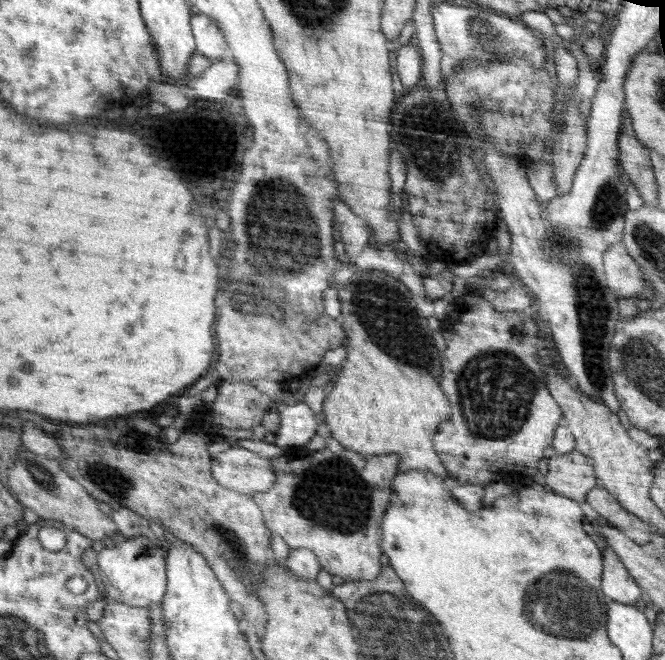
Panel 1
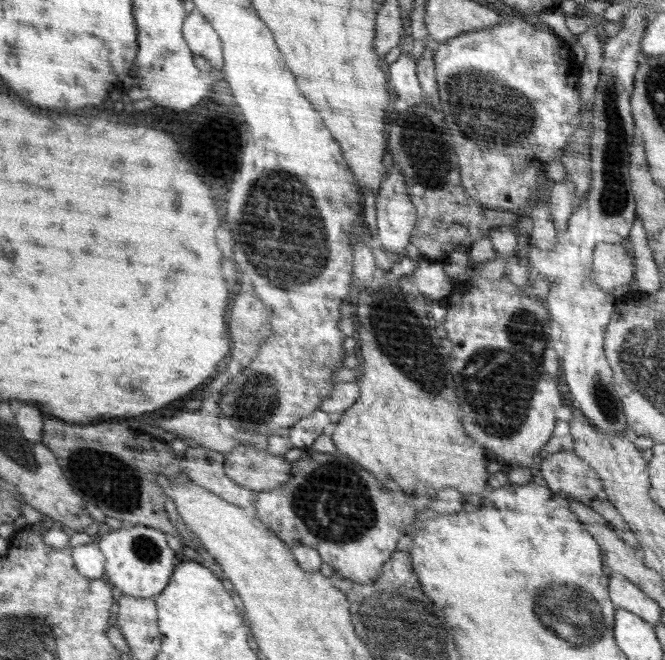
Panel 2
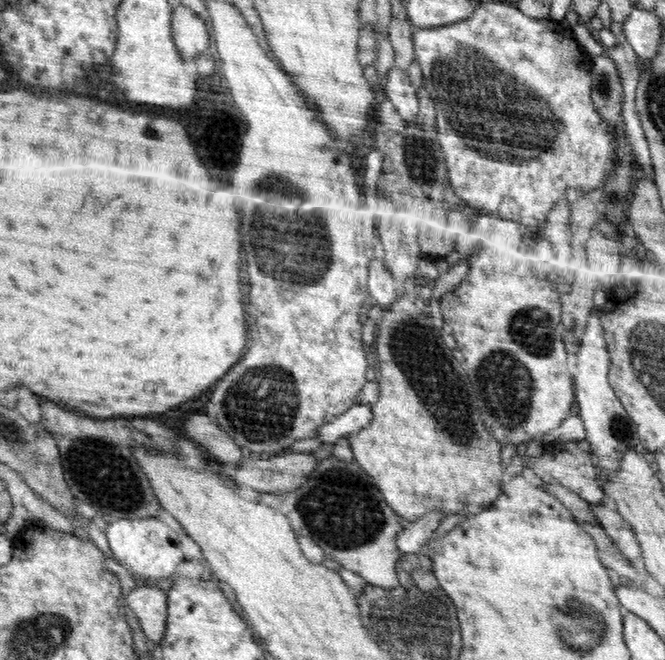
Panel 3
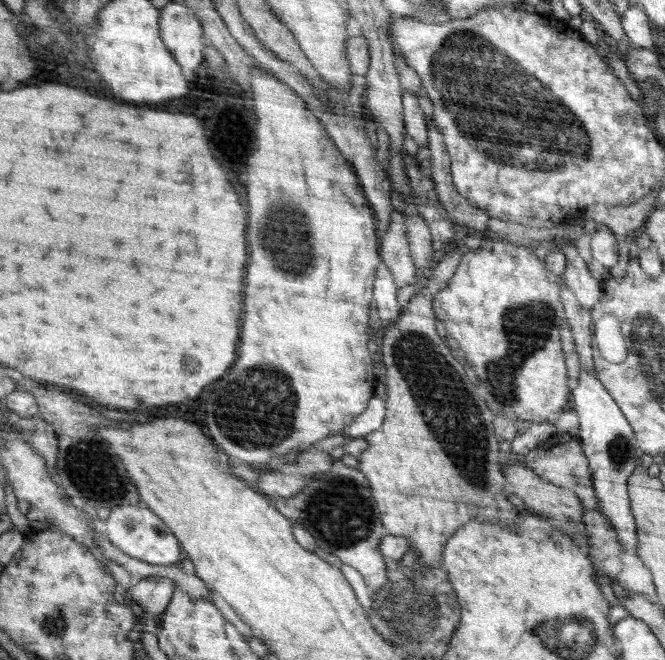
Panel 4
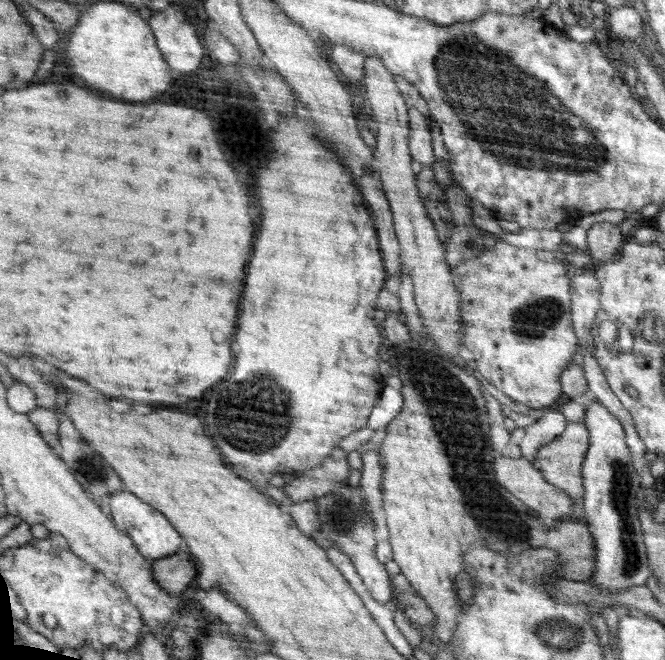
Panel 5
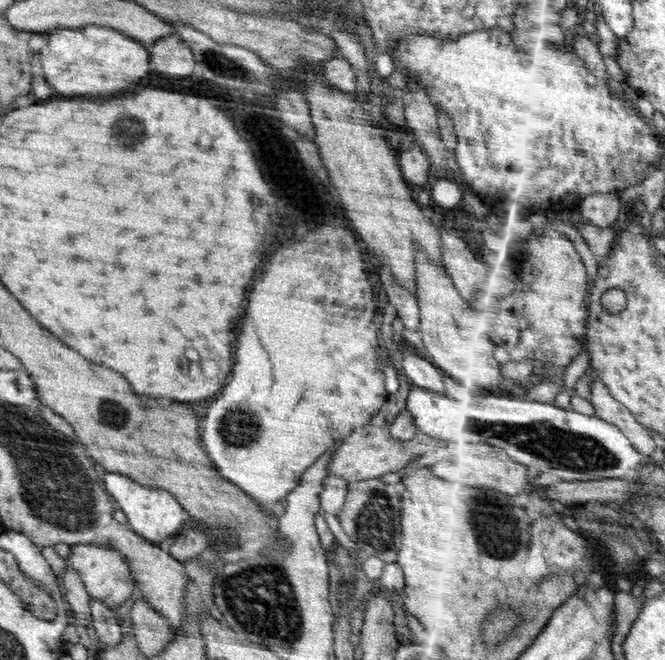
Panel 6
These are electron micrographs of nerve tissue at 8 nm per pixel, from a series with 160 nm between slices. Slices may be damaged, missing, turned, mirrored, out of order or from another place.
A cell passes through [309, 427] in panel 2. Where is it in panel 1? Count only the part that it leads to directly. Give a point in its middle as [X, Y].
[298, 423]

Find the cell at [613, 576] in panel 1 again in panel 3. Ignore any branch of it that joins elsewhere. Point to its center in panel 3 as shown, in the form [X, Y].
[659, 612]

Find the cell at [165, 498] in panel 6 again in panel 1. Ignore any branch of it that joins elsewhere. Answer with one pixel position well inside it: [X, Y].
[134, 573]

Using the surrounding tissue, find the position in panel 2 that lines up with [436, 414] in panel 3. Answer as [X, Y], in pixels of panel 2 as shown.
[432, 413]

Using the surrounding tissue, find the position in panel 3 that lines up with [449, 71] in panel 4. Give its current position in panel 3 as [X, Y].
[445, 70]

